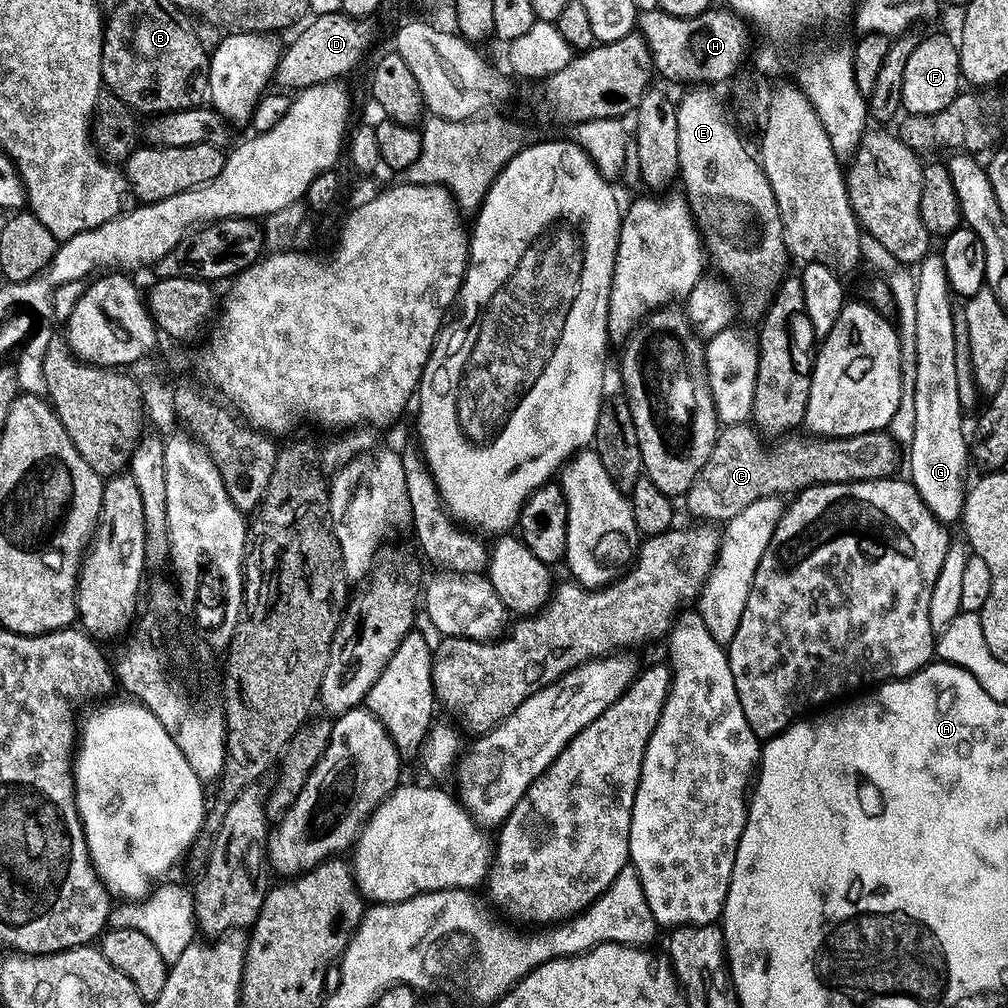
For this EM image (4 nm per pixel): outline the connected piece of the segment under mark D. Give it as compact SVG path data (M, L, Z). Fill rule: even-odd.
M340 10L324 14L317 18L281 55L276 69L275 83L281 85L285 91L301 92L323 82L337 81L348 72L352 72L364 60L366 54L376 40L376 30L371 19L358 20Z

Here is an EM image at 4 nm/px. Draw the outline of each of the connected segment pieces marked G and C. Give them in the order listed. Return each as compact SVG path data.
M931 254L918 265L918 386L915 395L917 429L909 449L911 483L929 510L946 526L961 521L966 504L966 474L970 442L964 430L962 386L958 366L958 336L954 316L954 293L946 278L943 255Z
M751 425L725 427L717 435L706 466L685 497L691 514L704 522L727 524L760 499L786 494L794 496L817 485L886 480L897 473L899 449L887 431L850 438L806 436L802 440L796 437L785 437L773 443L770 450L761 446L763 439Z

